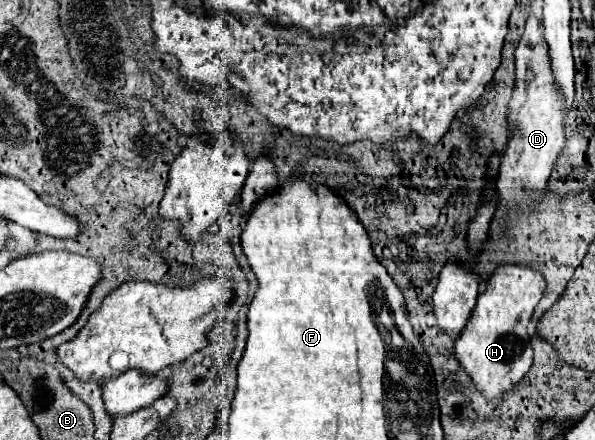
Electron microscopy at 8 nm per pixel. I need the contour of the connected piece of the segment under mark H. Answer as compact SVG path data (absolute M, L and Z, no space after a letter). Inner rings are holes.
M504 263L486 281L486 289L478 297L472 317L468 319L468 325L464 325L464 333L460 333L456 341L458 361L486 399L498 401L532 367L528 323L544 289L544 275L530 263Z

